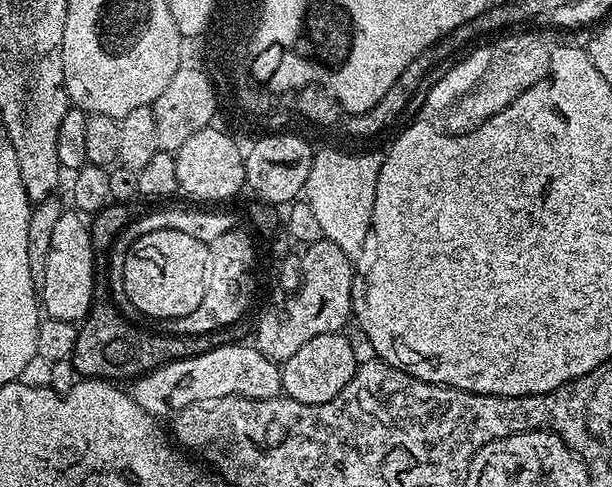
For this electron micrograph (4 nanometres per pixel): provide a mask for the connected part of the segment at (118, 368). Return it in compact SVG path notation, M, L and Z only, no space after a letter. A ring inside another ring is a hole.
M102 277L94 281L94 302L90 305L90 312L85 319L77 324L78 336L72 356L72 364L79 371L79 376L92 379L133 380L139 375L146 375L149 371L163 367L165 363L174 363L178 359L187 359L193 355L203 355L214 347L224 347L228 343L245 340L251 334L252 327L246 321L219 326L217 329L207 330L202 335L170 335L158 333L153 335L138 323L127 319L115 307L110 296L107 280Z

